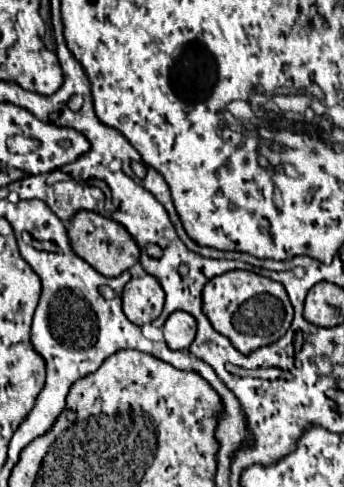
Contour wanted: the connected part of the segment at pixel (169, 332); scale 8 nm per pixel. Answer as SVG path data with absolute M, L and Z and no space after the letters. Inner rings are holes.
M172 312L164 324L164 340L172 350L184 350L196 336L196 320L188 312Z

